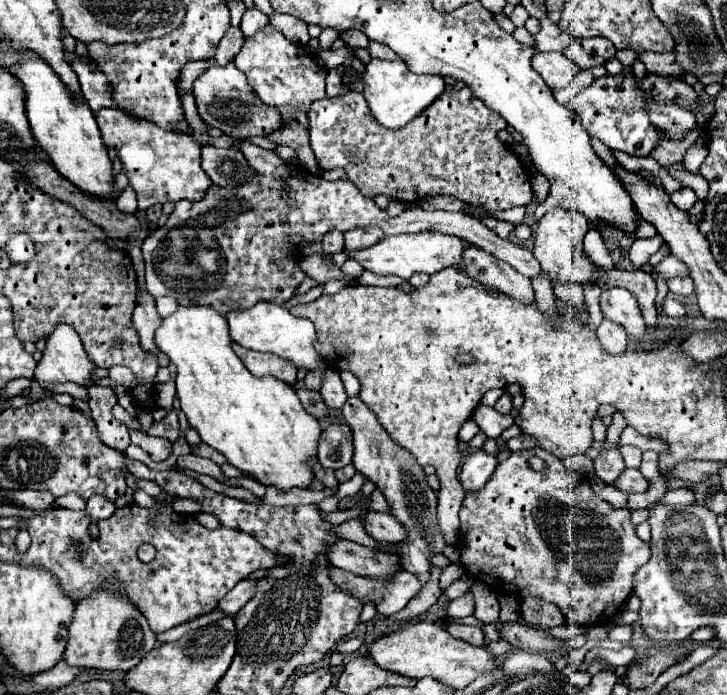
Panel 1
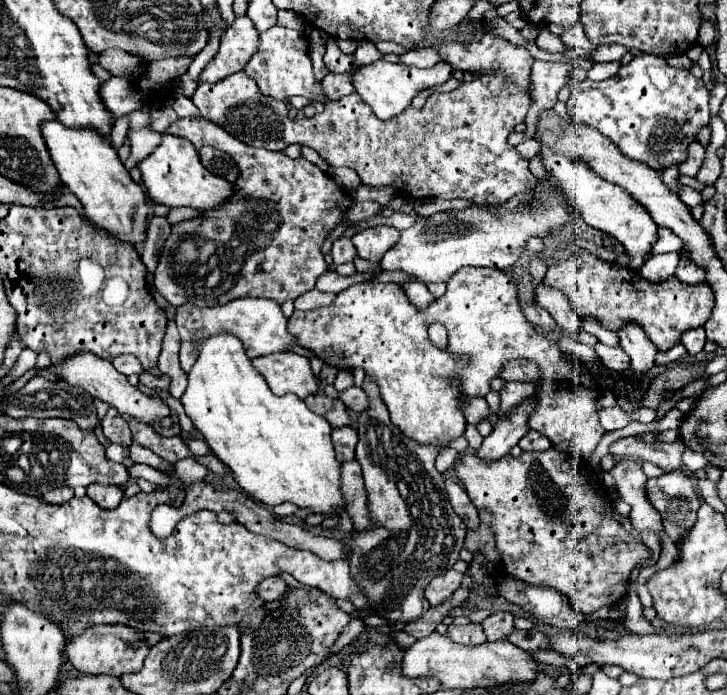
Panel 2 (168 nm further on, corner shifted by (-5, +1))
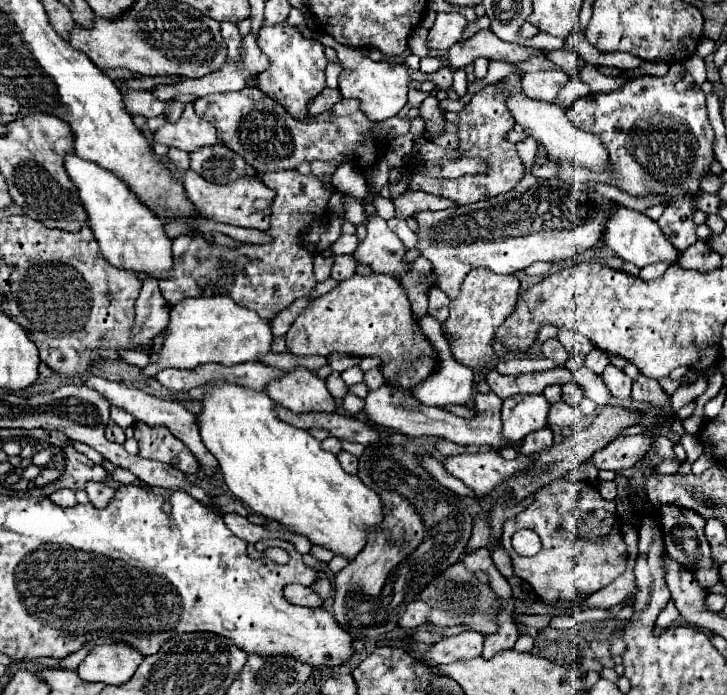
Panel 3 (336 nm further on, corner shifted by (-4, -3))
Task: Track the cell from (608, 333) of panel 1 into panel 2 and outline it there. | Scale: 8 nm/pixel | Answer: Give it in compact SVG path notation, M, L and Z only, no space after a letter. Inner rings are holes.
M597 343L595 351L601 357L601 363L603 363L603 367L607 371L617 373L617 375L625 375L627 373L627 369L629 369L629 357L625 355L625 351L621 347L607 347L607 345Z

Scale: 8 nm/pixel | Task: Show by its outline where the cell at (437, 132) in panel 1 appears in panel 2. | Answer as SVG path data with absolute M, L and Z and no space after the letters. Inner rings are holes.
M243 71L213 85L201 83L191 101L205 119L219 123L229 135L247 145L263 147L277 153L285 151L287 145L307 145L315 149L331 167L353 169L361 177L361 183L371 187L395 187L403 197L413 201L439 197L467 199L479 205L501 205L513 195L527 191L527 187L533 187L537 183L527 167L527 159L521 157L515 147L507 143L507 135L513 131L513 127L525 121L531 99L525 91L521 91L521 87L513 87L513 83L509 83L509 79L501 75L501 71L465 81L451 93L435 91L433 95L429 95L425 107L407 107L401 115L389 121L377 119L371 107L359 97L359 93L351 93L339 101L327 101L325 111L317 113L311 119L291 119L287 105L273 97L265 97L257 89L257 83L253 83L253 79L249 79Z

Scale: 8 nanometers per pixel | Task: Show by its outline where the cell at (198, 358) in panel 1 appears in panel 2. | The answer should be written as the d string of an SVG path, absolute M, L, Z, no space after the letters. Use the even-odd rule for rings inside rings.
M219 333L195 341L193 345L199 349L199 357L189 373L187 391L180 400L195 429L203 435L211 451L229 467L239 487L269 507L289 501L323 517L339 517L345 509L345 499L341 495L341 465L335 459L331 443L331 425L321 415L309 411L297 395L273 395L267 381L251 367L251 359L245 355L241 339Z

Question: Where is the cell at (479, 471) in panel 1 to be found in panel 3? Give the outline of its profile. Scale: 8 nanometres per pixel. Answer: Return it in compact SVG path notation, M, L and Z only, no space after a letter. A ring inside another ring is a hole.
M514 395L502 405L502 439L520 443L532 431L548 425L550 403L544 395Z

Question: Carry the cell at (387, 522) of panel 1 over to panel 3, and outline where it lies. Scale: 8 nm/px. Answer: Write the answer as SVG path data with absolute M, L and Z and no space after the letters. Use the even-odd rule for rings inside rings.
M342 451L342 453L338 455L338 461L340 461L340 465L342 465L342 469L344 469L346 473L350 473L350 475L356 475L356 473L358 473L358 459L356 459L354 455Z

